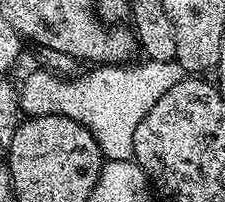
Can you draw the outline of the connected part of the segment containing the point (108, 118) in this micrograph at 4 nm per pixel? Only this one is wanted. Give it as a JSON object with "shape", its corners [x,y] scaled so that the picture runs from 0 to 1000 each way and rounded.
{"shape":[[[582,307],[573,322],[418,322],[333,391],[271,391],[222,351],[151,351],[89,411],[89,530],[120,574],[280,569],[356,599],[427,678],[476,792],[596,787],[604,619],[640,599],[658,540],[764,441],[836,356],[787,312]]]}

